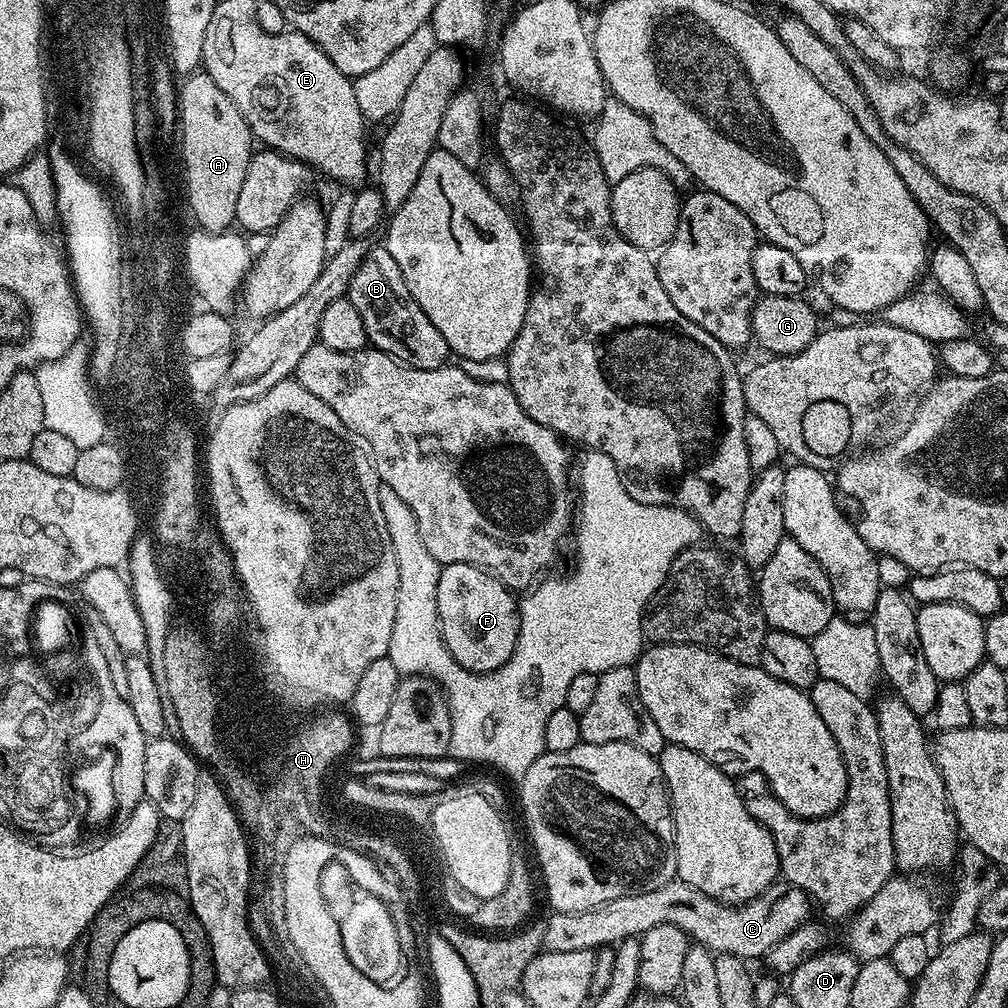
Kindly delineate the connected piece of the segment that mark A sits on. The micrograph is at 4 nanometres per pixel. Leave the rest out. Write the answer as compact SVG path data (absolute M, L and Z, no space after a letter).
M197 70L183 77L184 85L180 88L180 112L178 119L185 125L185 140L187 141L187 173L191 180L192 204L195 205L196 215L203 221L205 232L227 232L236 224L238 210L238 194L242 190L242 181L246 179L246 166L250 166L254 155L254 137L248 129L246 118L222 94L218 82L210 78L208 73Z

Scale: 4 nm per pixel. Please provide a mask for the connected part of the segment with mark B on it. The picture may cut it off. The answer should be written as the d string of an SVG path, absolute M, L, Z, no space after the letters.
M369 247L362 266L358 266L358 274L354 274L349 284L346 298L354 306L354 310L358 310L362 326L366 326L371 347L418 370L434 370L449 363L446 338L442 338L438 326L434 326L434 322L426 318L422 306L414 302L414 294L410 294L406 278L402 278L402 270L398 270L398 262L390 258L387 247Z

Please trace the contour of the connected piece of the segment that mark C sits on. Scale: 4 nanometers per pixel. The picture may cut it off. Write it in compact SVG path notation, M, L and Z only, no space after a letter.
M677 878L666 882L666 886L658 886L658 890L646 890L645 892L626 894L622 898L610 898L610 902L602 902L590 910L582 910L581 912L553 911L552 917L545 924L542 924L543 947L550 952L599 950L605 946L615 946L622 940L639 938L646 930L654 930L654 926L669 924L681 928L699 947L706 948L713 954L736 955L742 961L752 962L755 956L767 957L768 951L774 946L778 946L778 942L782 942L782 938L786 938L803 924L809 923L811 916L808 915L811 914L812 908L814 909L814 904L808 893L787 882L772 884L766 890L762 890L762 894L758 894L745 904L723 904L706 894L702 894L702 890L694 890L694 886L690 886L690 882L682 882Z

